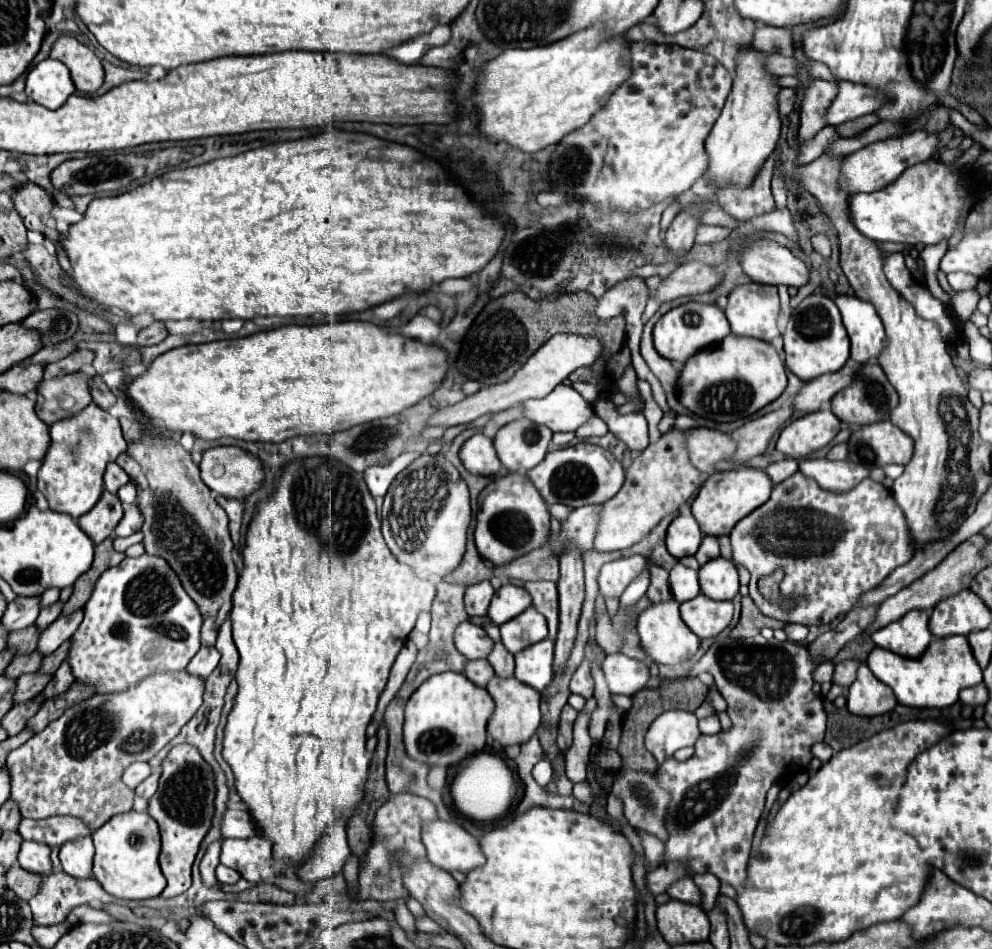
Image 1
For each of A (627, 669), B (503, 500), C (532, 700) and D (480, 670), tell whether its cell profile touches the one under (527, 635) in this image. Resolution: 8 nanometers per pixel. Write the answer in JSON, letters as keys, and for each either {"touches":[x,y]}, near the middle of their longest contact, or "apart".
{"A":"apart","B":"apart","C":"apart","D":"apart"}

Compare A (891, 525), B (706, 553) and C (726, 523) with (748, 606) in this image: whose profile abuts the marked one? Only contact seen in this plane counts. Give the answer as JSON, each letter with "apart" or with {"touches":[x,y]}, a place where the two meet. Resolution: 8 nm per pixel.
{"A":{"touches":[763,613]},"B":"apart","C":"apart"}

